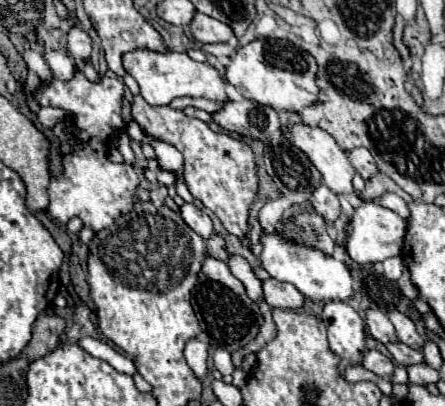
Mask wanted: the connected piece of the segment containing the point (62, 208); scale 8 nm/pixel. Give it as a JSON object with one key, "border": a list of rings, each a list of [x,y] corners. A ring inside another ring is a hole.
{"border":[[[76,71],[72,81],[54,79],[52,83],[44,83],[36,91],[36,99],[42,107],[52,105],[72,113],[76,139],[82,141],[82,149],[64,155],[64,171],[60,179],[50,181],[48,213],[52,219],[68,223],[72,217],[80,217],[86,227],[90,227],[92,231],[100,231],[104,227],[110,227],[120,215],[132,211],[136,203],[136,189],[140,183],[138,175],[130,165],[116,165],[106,159],[106,141],[110,141],[112,135],[116,137],[124,129],[124,121],[120,115],[122,95],[124,83],[120,83],[116,77],[102,77],[100,83],[92,83],[84,77],[82,71]]]}

